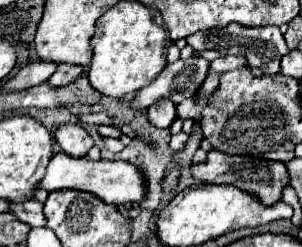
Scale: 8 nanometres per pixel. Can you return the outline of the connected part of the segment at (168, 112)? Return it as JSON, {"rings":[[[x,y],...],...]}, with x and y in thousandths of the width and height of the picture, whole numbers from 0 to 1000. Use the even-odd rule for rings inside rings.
{"rings":[[[546,397],[546,413],[520,413],[520,429],[507,429],[507,445],[493,445],[487,462],[493,494],[513,518],[560,518],[566,494],[579,486],[579,421]]]}

